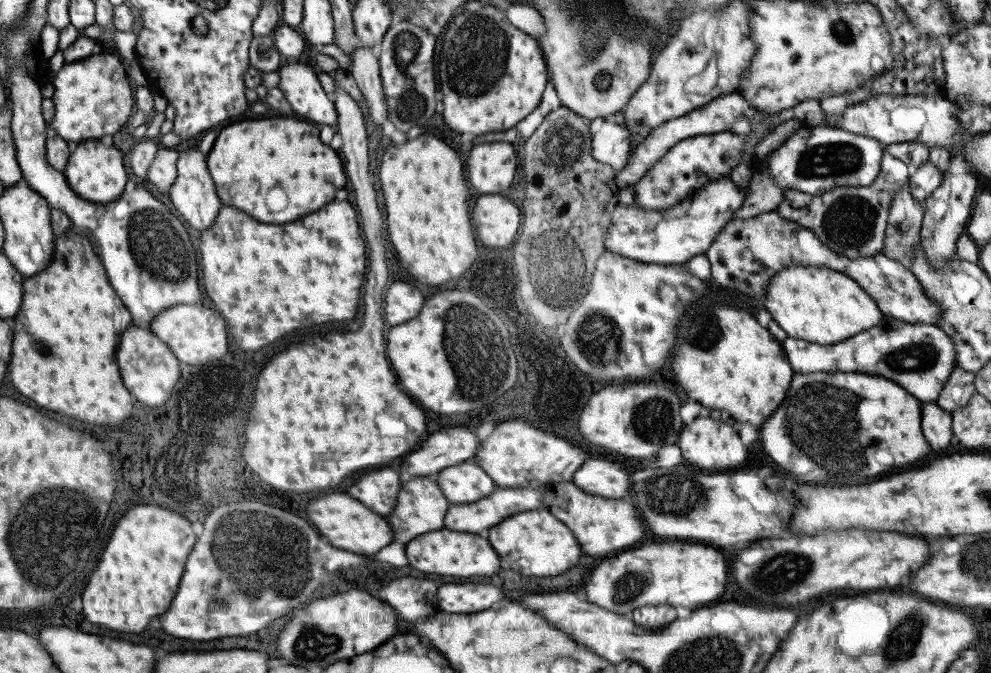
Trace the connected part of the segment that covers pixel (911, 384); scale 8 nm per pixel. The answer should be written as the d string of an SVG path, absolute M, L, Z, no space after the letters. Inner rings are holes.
M884 316L875 326L835 344L815 346L797 338L783 340L785 358L797 374L811 372L865 372L895 382L920 402L934 402L956 364L951 339L934 324L903 322Z

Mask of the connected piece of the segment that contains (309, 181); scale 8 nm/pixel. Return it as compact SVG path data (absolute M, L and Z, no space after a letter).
M291 118L251 120L223 127L206 155L206 165L223 206L234 206L259 222L285 224L315 212L345 186L335 150L321 144L320 125Z

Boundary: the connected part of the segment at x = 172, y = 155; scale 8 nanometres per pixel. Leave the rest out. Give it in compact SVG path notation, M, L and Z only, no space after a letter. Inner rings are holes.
M160 146L155 151L155 158L149 163L145 178L163 194L167 194L174 183L177 158L177 151Z

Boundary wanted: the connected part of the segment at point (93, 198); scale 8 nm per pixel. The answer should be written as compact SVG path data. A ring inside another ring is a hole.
M95 139L78 142L71 147L69 158L64 166L64 177L68 187L83 200L94 203L118 202L127 172L123 167L122 153L116 147L103 146Z

